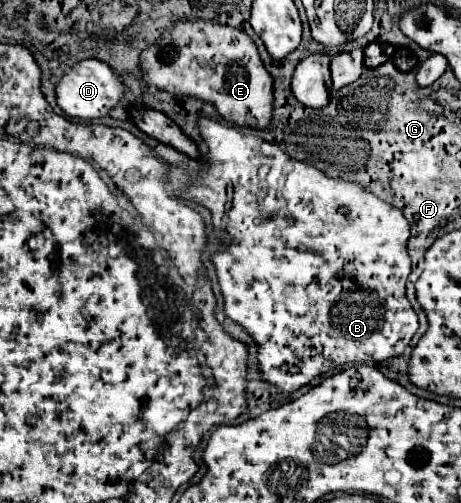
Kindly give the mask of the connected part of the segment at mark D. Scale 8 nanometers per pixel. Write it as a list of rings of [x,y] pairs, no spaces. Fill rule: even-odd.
[[[92,58],[76,62],[66,74],[62,74],[60,80],[56,82],[54,94],[56,94],[56,104],[64,110],[66,116],[94,120],[106,116],[110,108],[124,98],[124,90],[126,88],[122,84],[122,78],[118,78],[118,74],[114,74],[114,70],[110,70],[110,66],[106,66],[104,62]]]

